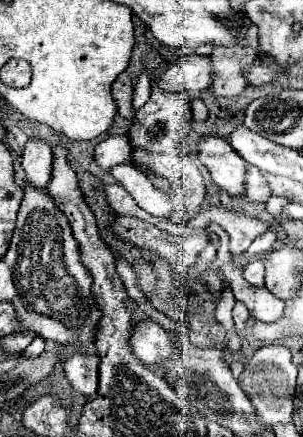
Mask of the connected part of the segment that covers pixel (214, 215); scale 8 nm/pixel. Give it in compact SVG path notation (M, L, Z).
M211 207L205 213L201 213L199 217L221 225L229 233L229 239L231 239L229 251L233 255L243 253L257 235L267 231L267 227L263 223L243 215L241 211L229 211L229 209L223 209L223 207Z

